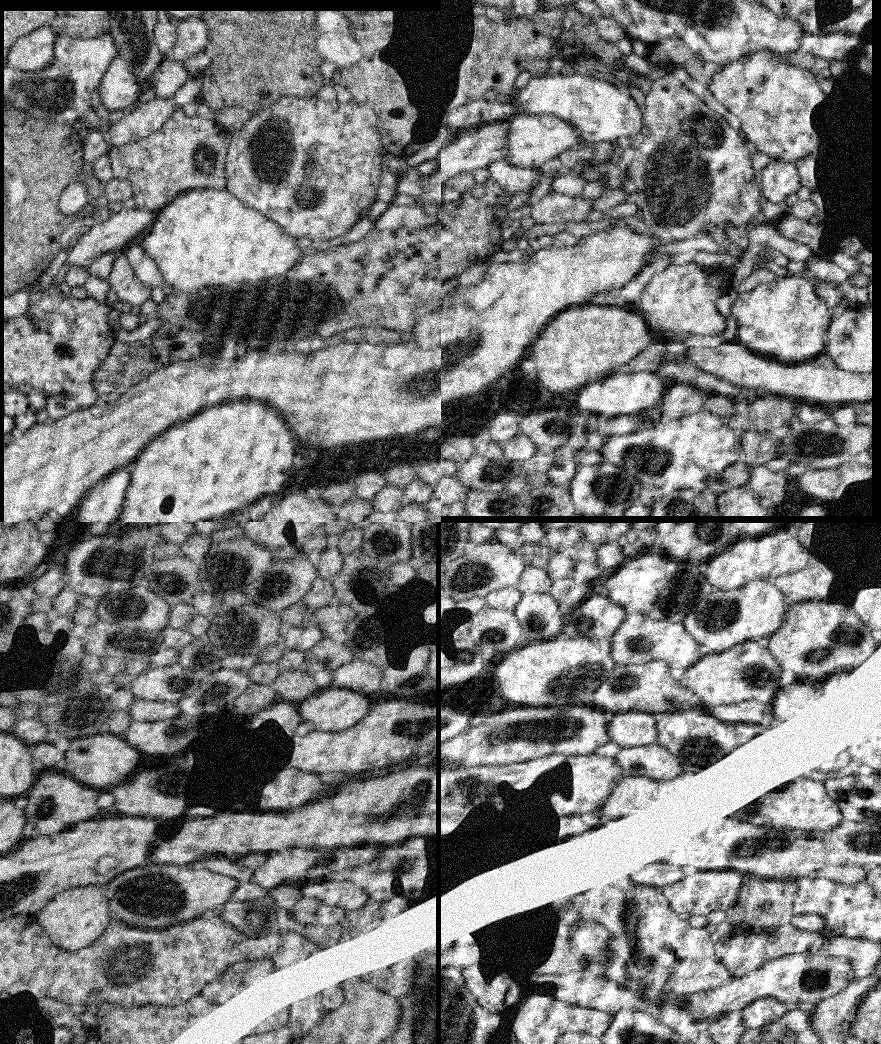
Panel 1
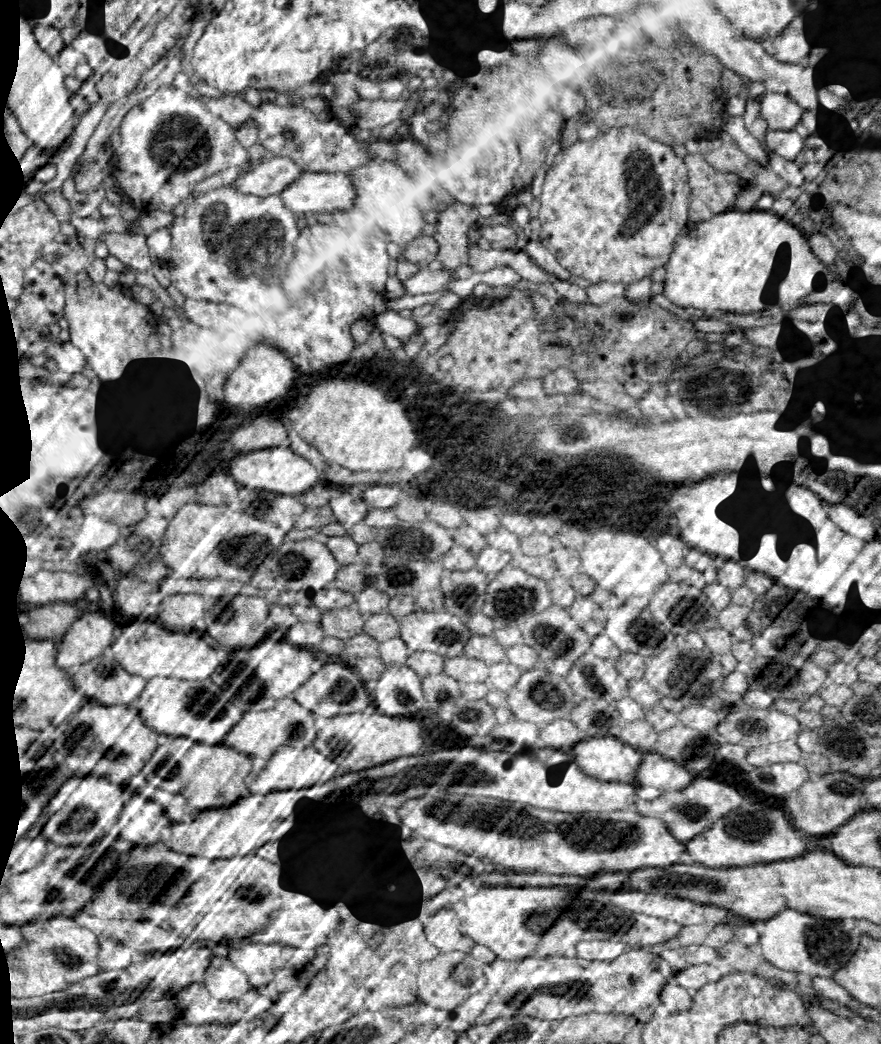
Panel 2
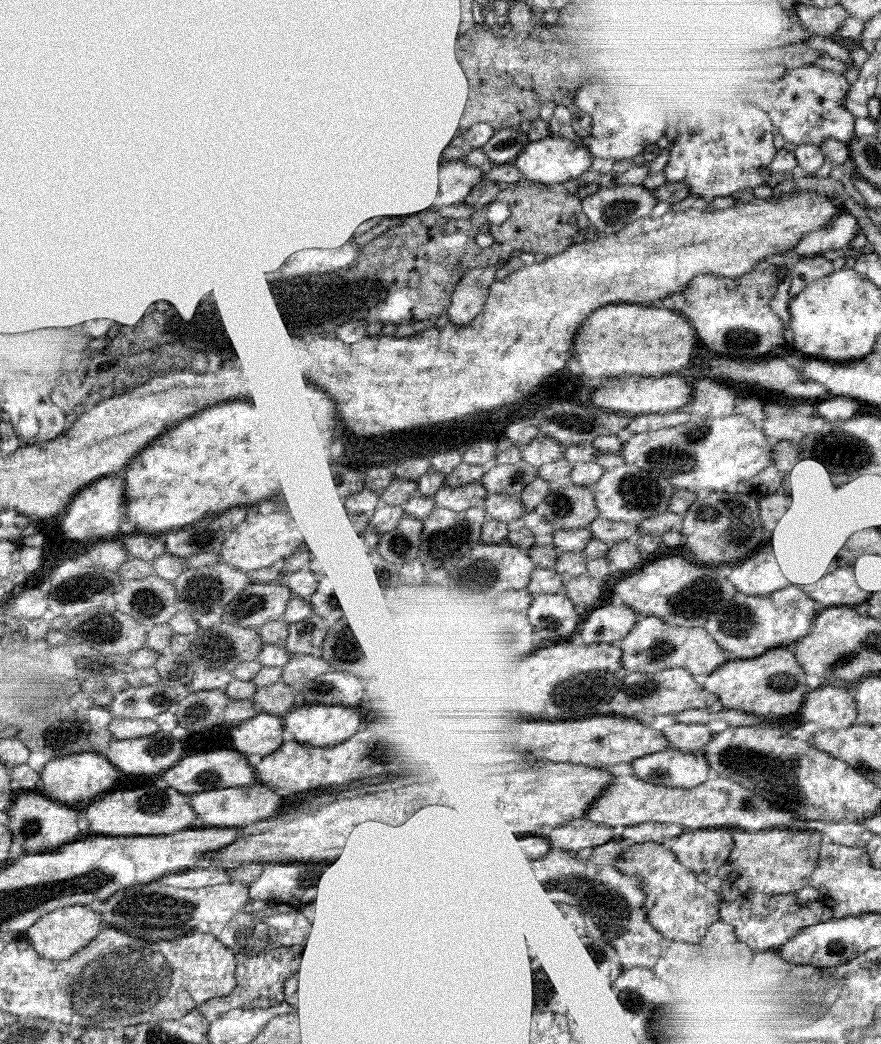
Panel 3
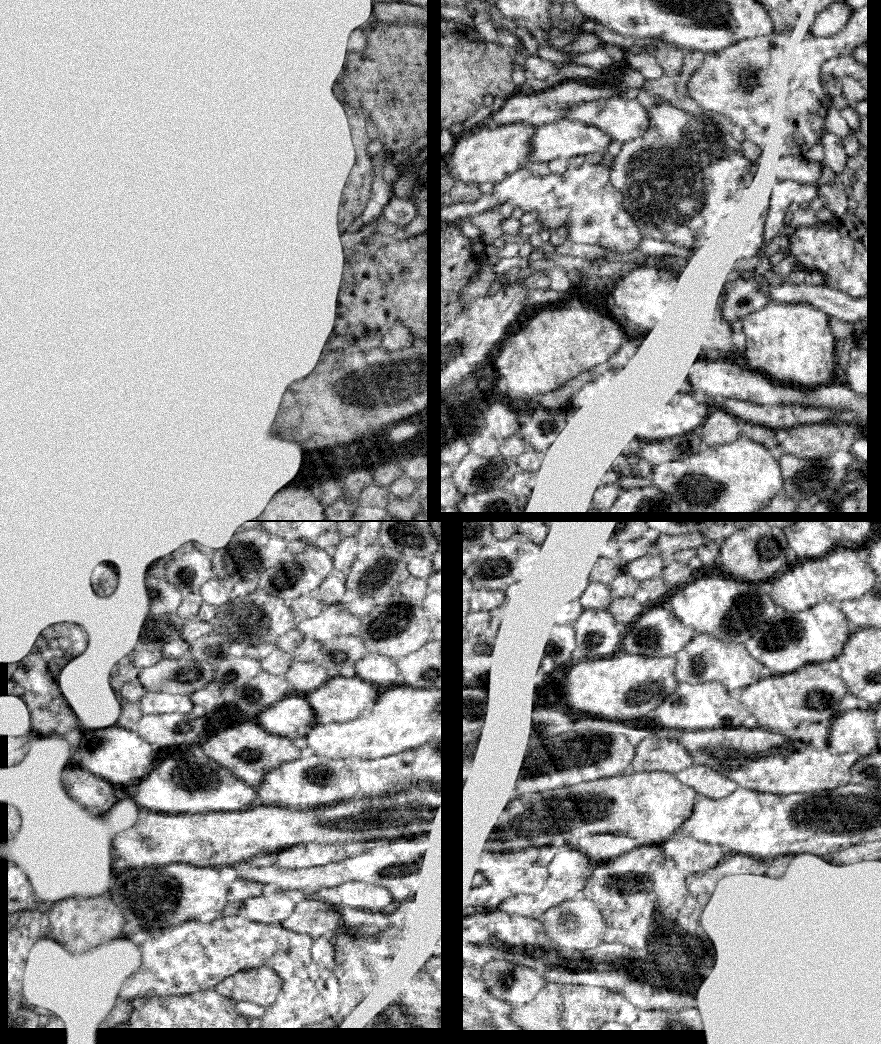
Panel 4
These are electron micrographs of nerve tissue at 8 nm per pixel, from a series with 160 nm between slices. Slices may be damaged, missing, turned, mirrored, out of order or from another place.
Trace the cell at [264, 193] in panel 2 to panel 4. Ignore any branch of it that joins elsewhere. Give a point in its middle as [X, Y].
[623, 120]

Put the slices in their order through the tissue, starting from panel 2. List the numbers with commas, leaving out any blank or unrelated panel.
2, 4, 1, 3

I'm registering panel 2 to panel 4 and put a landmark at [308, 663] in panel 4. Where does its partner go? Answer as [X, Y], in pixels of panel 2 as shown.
[645, 715]

